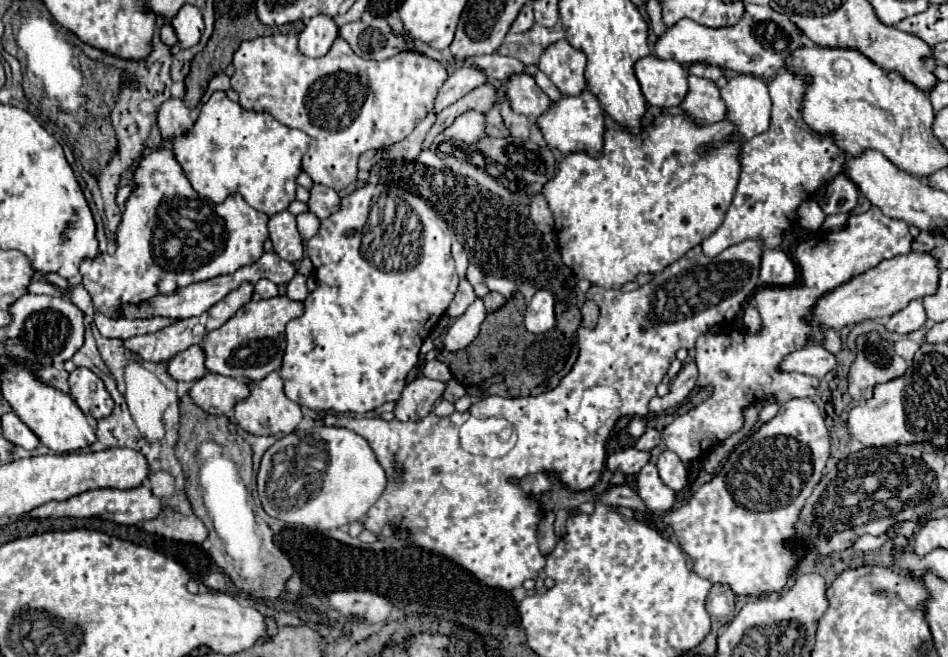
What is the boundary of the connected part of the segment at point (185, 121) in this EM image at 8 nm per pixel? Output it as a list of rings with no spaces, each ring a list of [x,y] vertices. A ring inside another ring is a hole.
[[[170,98],[162,104],[158,112],[158,128],[164,140],[172,142],[176,136],[186,134],[192,128],[192,124],[194,122],[190,120],[190,110],[180,98]]]

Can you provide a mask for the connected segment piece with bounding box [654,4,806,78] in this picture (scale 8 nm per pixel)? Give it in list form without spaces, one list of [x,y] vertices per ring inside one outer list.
[[[746,4],[744,16],[734,26],[708,28],[696,24],[694,20],[680,20],[658,38],[654,50],[658,58],[672,58],[680,64],[714,64],[720,68],[730,68],[740,74],[754,74],[760,78],[772,78],[780,68],[784,68],[784,56],[796,48],[806,46],[806,36],[780,12],[770,6]]]

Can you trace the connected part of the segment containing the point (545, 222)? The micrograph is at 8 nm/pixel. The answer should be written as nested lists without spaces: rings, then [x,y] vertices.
[[[542,194],[534,196],[534,200],[530,202],[530,218],[532,218],[534,226],[542,234],[546,234],[546,232],[552,230],[552,226],[554,226],[552,224],[552,212],[550,212],[550,208],[548,208],[548,204],[546,204],[546,200],[544,200]]]

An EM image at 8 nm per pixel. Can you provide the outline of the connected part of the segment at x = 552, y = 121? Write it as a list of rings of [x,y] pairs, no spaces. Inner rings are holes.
[[[584,90],[580,96],[564,96],[558,102],[552,102],[552,108],[536,120],[550,148],[560,150],[562,154],[588,152],[588,156],[600,156],[604,146],[604,110],[598,98]]]

